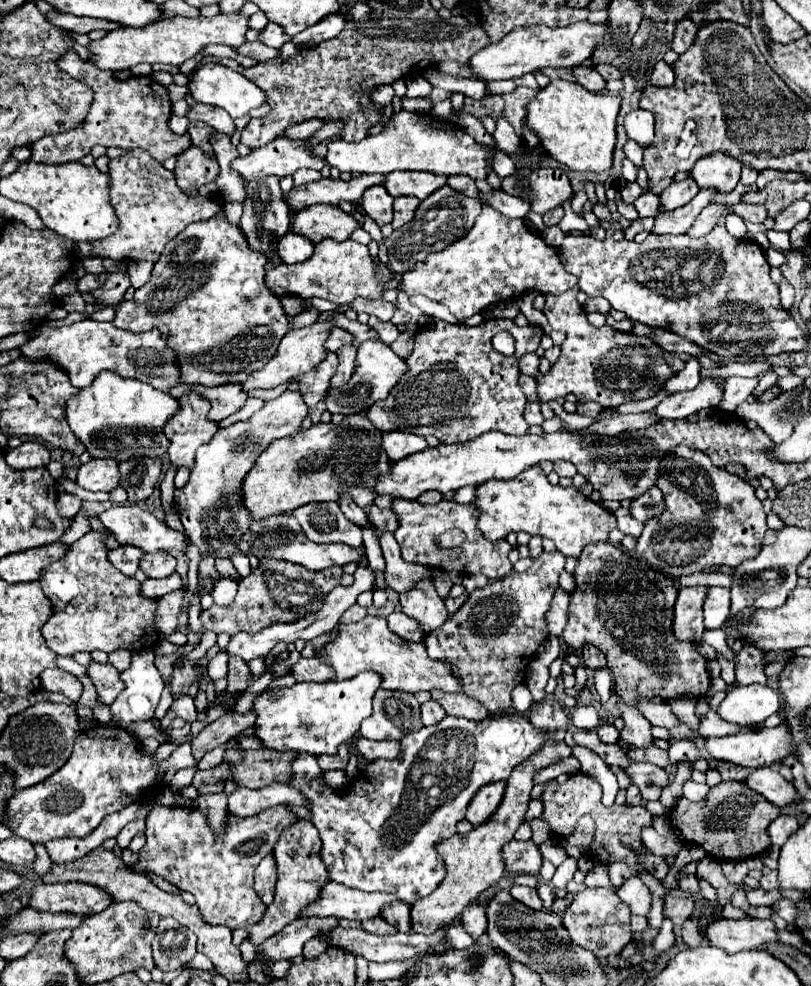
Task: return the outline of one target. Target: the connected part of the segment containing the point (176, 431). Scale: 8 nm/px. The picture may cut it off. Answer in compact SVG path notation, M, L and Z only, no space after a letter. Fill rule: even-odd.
M191 391L179 397L179 415L173 415L163 433L169 437L169 457L177 467L193 467L197 447L209 443L209 439L217 433L219 425L207 419L211 403L199 393Z

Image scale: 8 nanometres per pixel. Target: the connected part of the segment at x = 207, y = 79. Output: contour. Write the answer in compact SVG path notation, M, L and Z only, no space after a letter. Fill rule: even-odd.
M205 63L201 65L193 77L189 79L187 83L189 87L189 93L195 101L199 103L207 103L207 105L213 105L213 107L221 107L225 109L233 119L237 117L243 117L247 115L251 109L255 107L261 107L265 103L265 93L255 85L251 83L247 77L243 77L241 73L225 67L225 65L219 65L219 63Z

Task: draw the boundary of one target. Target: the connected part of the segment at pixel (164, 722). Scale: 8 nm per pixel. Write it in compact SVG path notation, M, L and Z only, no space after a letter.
M189 695L175 699L175 701L173 701L173 705L171 705L171 709L167 711L167 715L161 719L163 743L167 743L167 741L169 741L169 737L167 737L167 733L165 733L165 731L169 731L169 729L171 729L171 721L173 721L175 717L181 717L181 719L185 719L187 723L193 723L193 721L197 719L197 709L195 709L195 705L193 705L193 699L191 699Z

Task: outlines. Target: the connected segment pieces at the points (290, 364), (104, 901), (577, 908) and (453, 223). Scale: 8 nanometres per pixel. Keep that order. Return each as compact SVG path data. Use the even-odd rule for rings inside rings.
M317 321L317 323L313 323L309 327L303 327L303 329L291 329L283 337L277 353L261 369L253 371L247 377L247 381L241 385L243 391L273 389L273 387L277 387L281 383L287 383L289 379L295 379L295 377L311 371L313 367L317 367L325 359L325 339L329 337L329 329L331 327L333 327L333 323L329 323L329 321Z
M55 883L35 885L29 897L29 905L37 911L49 913L79 913L93 915L111 905L111 897L99 887L85 883Z
M585 889L575 893L571 907L563 915L563 925L571 935L571 941L579 947L593 951L597 957L615 957L631 941L631 911L621 903L615 891L611 889Z
M449 185L437 189L425 201L421 201L421 205L415 211L415 219L411 223L407 223L403 229L393 231L393 235L385 239L391 269L401 275L409 267L413 267L417 261L423 261L429 253L443 251L445 247L455 243L455 239L461 239L473 227L479 211L481 211L479 199L459 195L459 191L451 189Z

